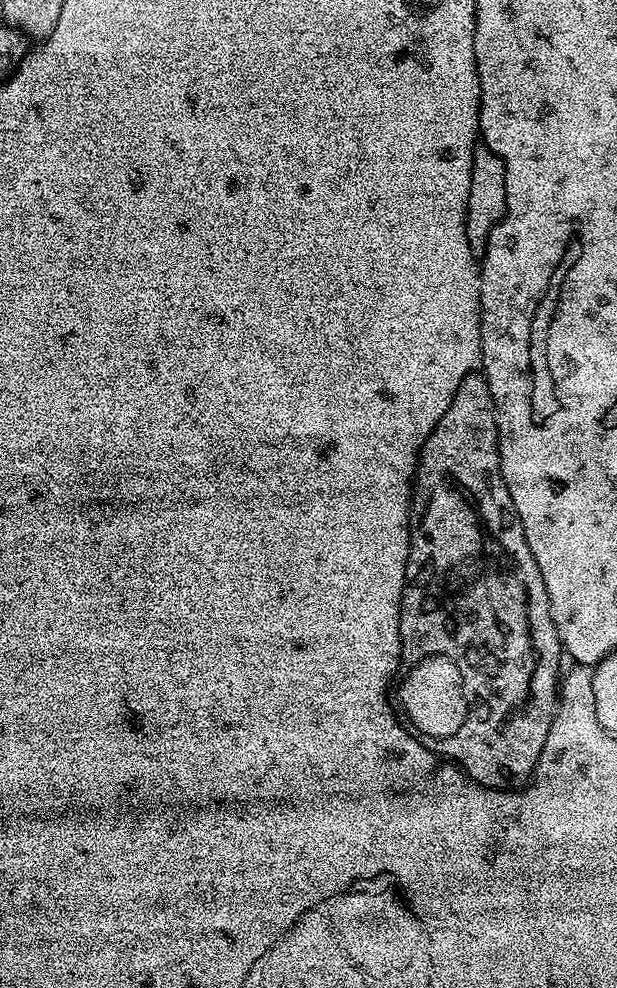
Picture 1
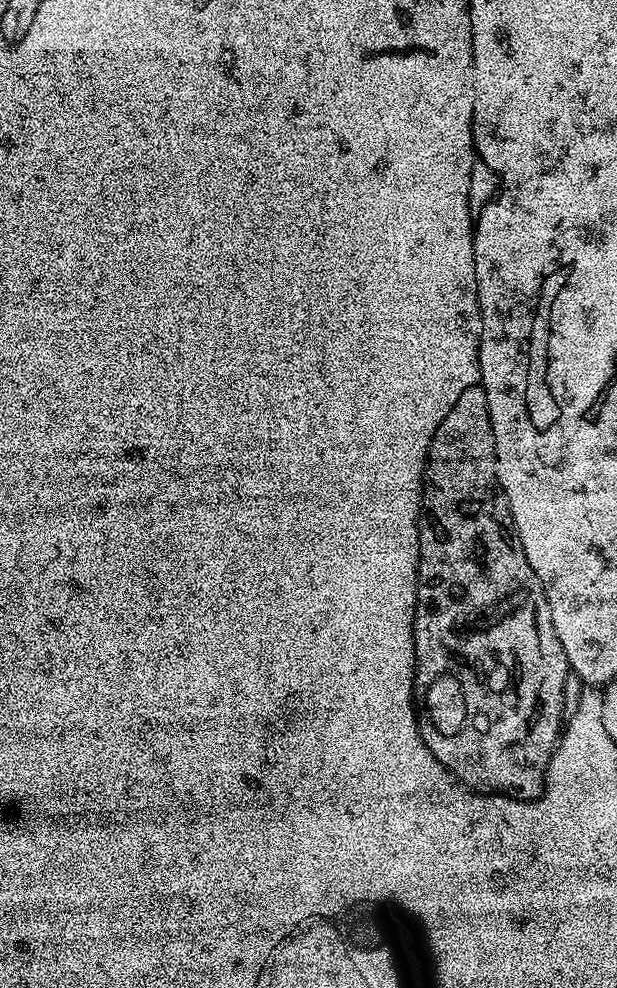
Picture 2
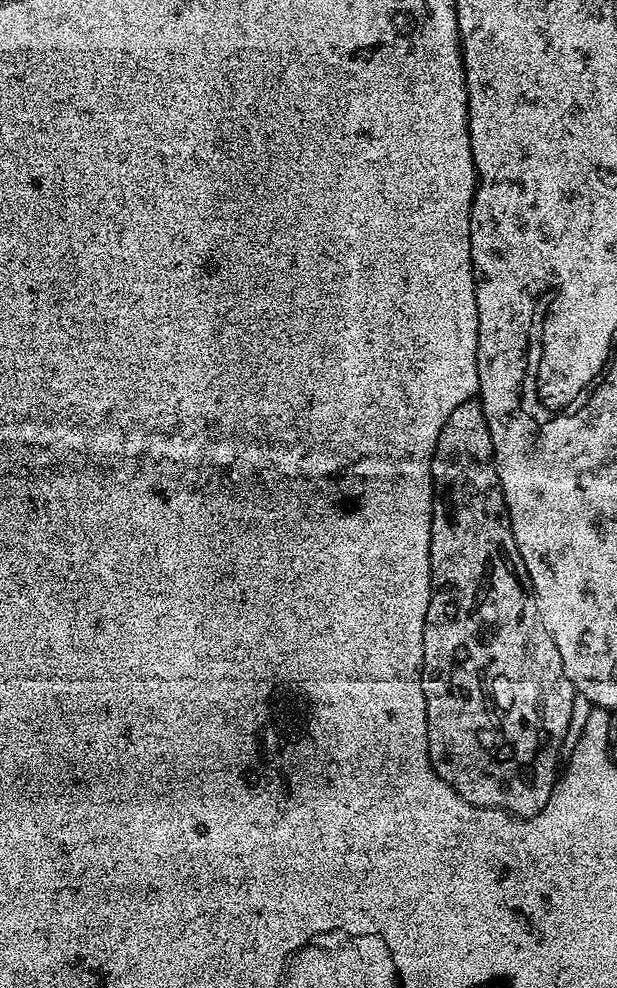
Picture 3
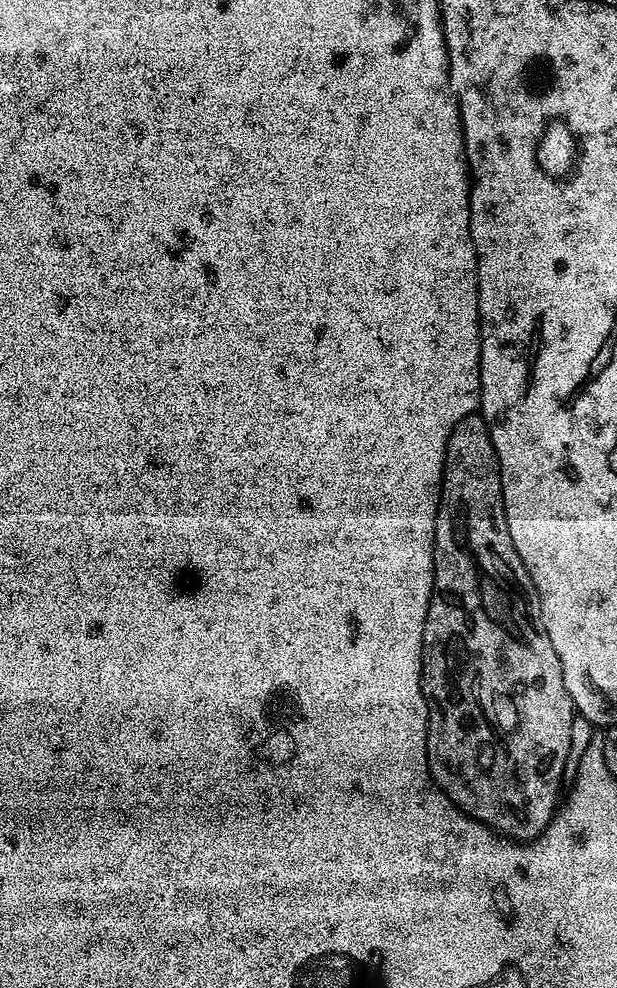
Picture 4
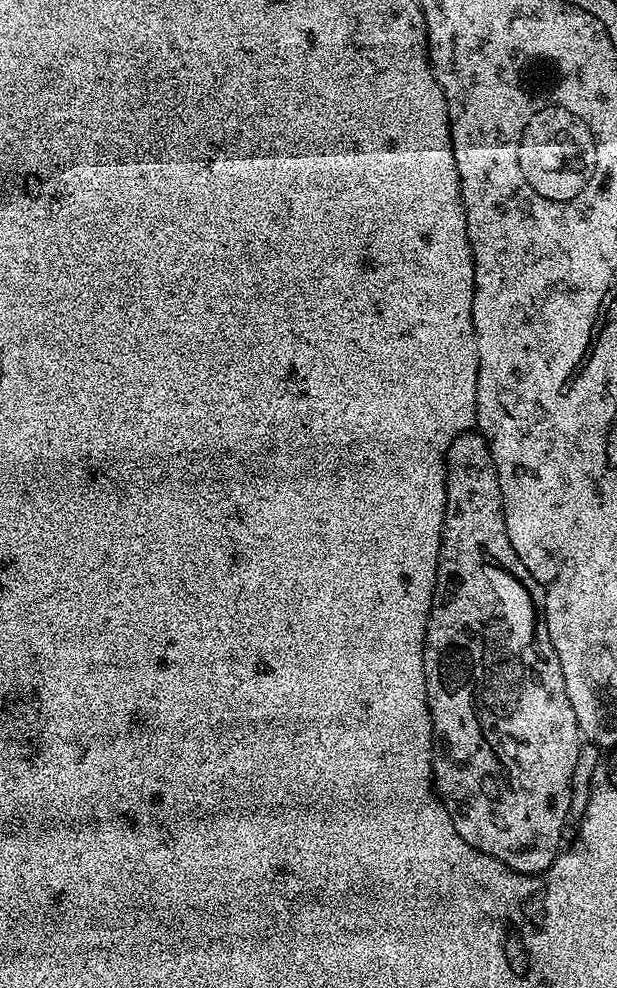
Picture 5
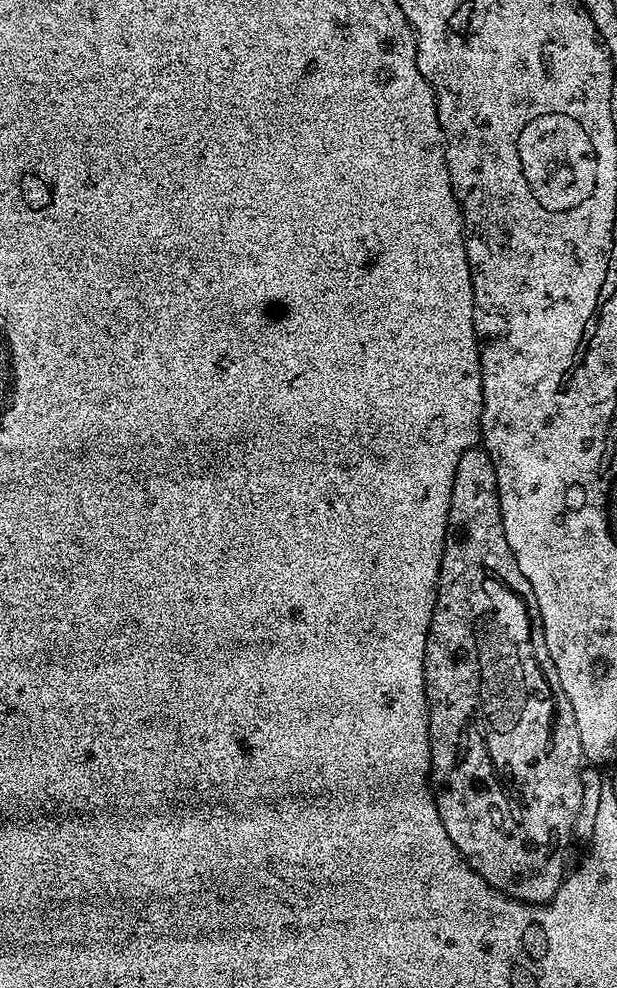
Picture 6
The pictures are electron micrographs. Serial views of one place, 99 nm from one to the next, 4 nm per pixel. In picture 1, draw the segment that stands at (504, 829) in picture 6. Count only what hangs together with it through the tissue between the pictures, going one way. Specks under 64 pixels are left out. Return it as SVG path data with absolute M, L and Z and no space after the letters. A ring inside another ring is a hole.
M483 375L467 376L462 386L458 386L446 414L442 414L438 426L434 426L430 438L426 438L420 451L410 505L410 550L406 581L400 603L400 659L406 667L399 677L398 688L400 684L399 707L402 712L404 707L403 715L406 717L407 727L422 742L422 746L463 768L471 780L477 780L488 788L519 790L525 787L535 773L546 734L550 734L550 726L556 717L558 685L562 679L562 645L552 621L550 602L546 586L542 582L542 574L538 570L538 562L534 562L534 554L530 554L524 527L514 510L510 490L506 490L506 482L500 473L500 435L496 425L496 407L490 394L490 386Z

